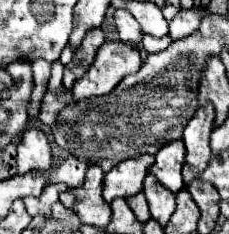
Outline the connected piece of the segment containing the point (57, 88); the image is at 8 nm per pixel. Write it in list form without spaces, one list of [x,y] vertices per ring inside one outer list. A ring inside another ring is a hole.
[[[60,60],[52,62],[52,74],[50,74],[47,91],[43,96],[38,115],[39,120],[48,127],[56,124],[56,118],[62,108],[72,104],[74,101],[72,93],[64,91],[62,74],[64,74],[64,66],[60,64]]]

